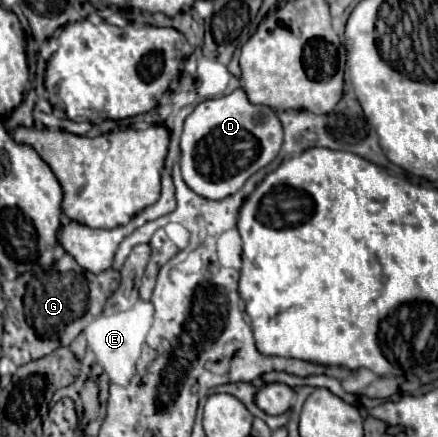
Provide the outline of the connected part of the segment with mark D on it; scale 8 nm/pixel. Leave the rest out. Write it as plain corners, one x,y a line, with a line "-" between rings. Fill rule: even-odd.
241,88
229,96
205,100
187,116
181,134
181,174
183,182
199,196
223,200
247,182
257,170
265,168
283,144
281,122
269,106
255,106

